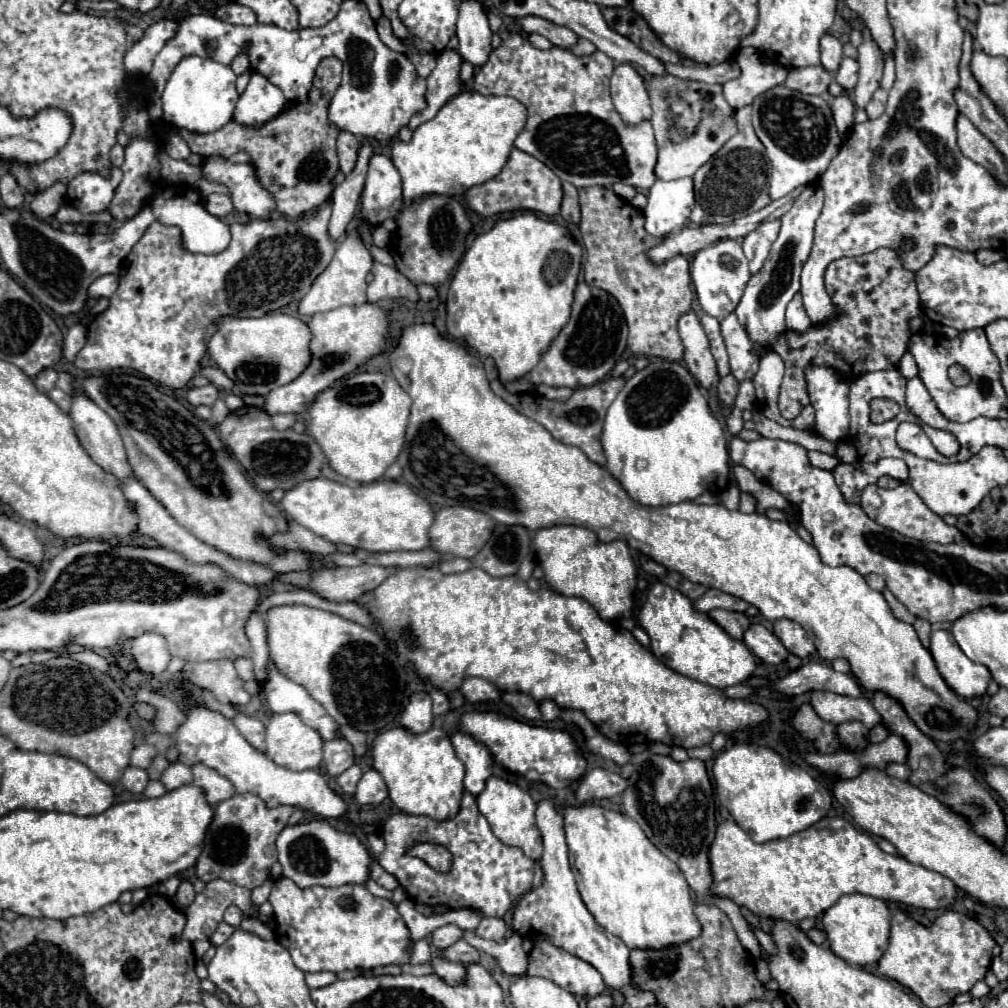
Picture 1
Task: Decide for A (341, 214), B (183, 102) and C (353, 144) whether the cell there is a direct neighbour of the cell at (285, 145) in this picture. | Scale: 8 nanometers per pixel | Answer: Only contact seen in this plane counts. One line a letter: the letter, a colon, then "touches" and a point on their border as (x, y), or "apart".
A: touches (332, 193)
B: touches (207, 132)
C: touches (337, 152)

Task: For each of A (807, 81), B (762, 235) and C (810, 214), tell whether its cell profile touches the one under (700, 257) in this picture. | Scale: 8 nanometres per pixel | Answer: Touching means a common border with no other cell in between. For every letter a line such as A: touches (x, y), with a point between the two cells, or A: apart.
A: apart
B: touches (745, 257)
C: touches (742, 293)

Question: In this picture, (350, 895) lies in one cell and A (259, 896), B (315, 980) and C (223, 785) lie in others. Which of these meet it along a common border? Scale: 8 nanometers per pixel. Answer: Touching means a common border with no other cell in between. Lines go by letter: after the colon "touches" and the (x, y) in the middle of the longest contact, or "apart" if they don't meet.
A: touches (271, 890)
B: touches (321, 971)
C: apart

